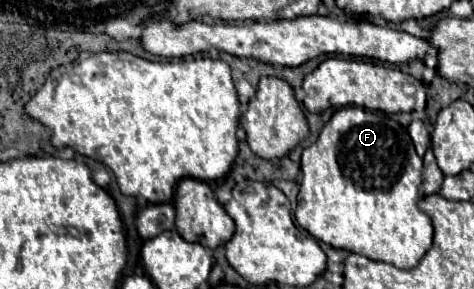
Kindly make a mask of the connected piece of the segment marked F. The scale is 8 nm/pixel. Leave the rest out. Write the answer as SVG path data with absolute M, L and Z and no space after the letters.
M351 105L344 106L338 109L332 115L332 119L324 125L324 129L320 131L318 141L302 151L302 183L299 185L299 193L297 196L296 221L312 237L316 237L316 239L320 239L320 241L324 241L324 243L328 243L328 245L332 245L336 249L346 249L346 251L364 255L364 257L374 259L374 261L384 261L384 263L396 265L400 269L412 269L412 267L416 267L420 263L420 259L432 247L432 221L430 221L430 217L424 211L418 209L418 189L422 185L420 169L422 169L422 161L420 161L418 153L414 151L414 143L412 143L408 131L400 123L396 123L394 119L390 119L386 113L380 113L380 111L370 111Z

